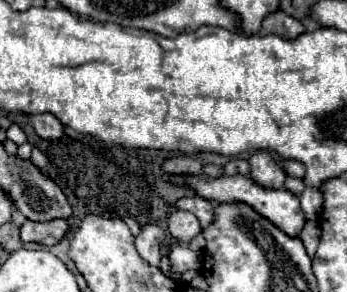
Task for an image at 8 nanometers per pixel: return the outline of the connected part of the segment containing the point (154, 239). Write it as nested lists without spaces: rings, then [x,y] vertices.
[[[157,224],[145,226],[143,232],[135,238],[137,254],[149,266],[157,266],[159,268],[159,264],[161,264],[161,242],[163,242],[163,238],[165,238],[165,232]]]

